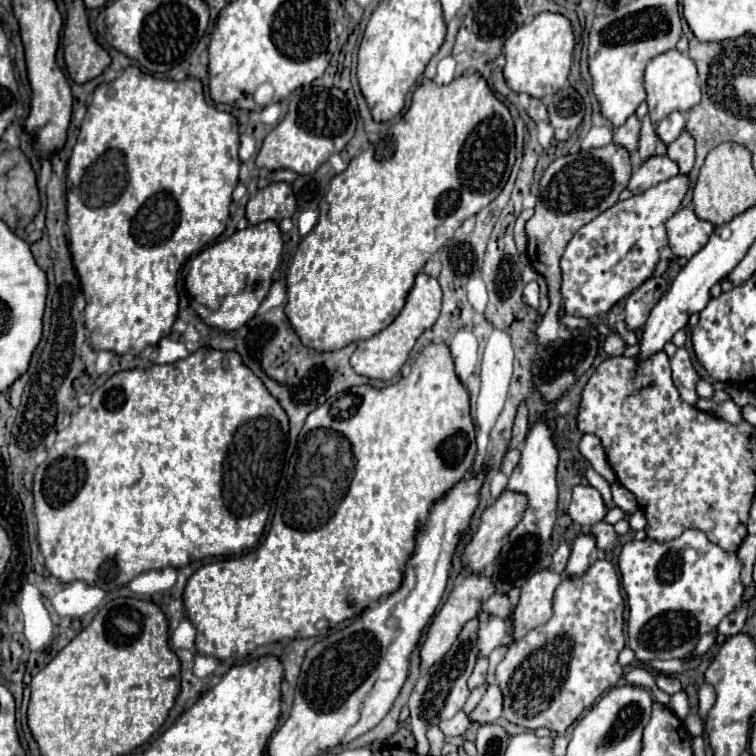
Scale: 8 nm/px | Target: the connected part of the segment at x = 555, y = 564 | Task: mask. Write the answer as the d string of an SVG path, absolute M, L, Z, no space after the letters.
M560 542L558 550L556 550L554 556L552 556L552 568L554 568L556 572L564 572L564 568L566 568L566 564L568 564L568 558L570 558L570 546L568 546L566 542Z

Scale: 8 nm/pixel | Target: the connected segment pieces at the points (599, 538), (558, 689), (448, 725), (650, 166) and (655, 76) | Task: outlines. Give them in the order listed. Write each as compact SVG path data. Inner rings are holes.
M600 522L596 526L592 526L590 530L594 536L596 536L596 542L598 542L598 548L606 554L612 554L618 546L618 534L614 532L614 526L608 524L608 522Z
M602 558L596 560L584 574L566 576L554 594L554 614L552 618L530 630L524 638L510 644L506 656L496 666L496 682L504 694L504 716L508 722L536 730L540 726L552 732L564 734L566 728L594 704L604 690L616 686L624 674L618 664L618 654L626 646L624 636L624 598L620 592L620 580L616 566Z
M458 712L454 718L440 722L440 730L444 732L444 736L462 736L466 732L466 728L470 726L470 720L464 712Z
M666 154L664 156L650 156L646 158L632 174L628 190L632 194L642 194L644 190L672 178L678 174L678 164L672 162Z
M676 48L658 54L656 58L652 58L646 66L646 74L644 74L644 88L646 88L646 102L650 108L650 118L654 122L660 122L664 116L668 116L674 110L690 110L692 106L696 106L700 102L700 86L698 86L698 70L694 60L684 54L678 52Z

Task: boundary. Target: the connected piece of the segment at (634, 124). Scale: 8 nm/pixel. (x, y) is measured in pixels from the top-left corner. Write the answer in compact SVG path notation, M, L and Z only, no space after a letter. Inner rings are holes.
M632 114L622 126L616 128L614 142L622 144L624 148L628 148L632 152L634 146L636 146L636 142L638 142L638 134L640 134L640 120L638 120L636 114Z

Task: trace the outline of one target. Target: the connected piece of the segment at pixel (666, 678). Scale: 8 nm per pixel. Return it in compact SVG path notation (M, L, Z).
M660 672L660 674L656 676L656 684L658 684L660 690L664 690L664 692L668 692L668 694L676 694L676 692L680 690L680 682L678 682L674 676L664 674L664 672Z

